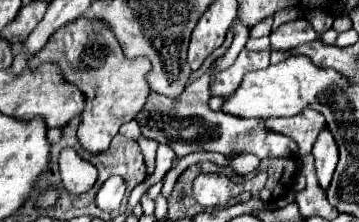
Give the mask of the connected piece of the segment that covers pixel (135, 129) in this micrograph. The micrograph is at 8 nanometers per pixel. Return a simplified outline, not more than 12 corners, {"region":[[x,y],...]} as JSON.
{"region":[[135,119],[124,123],[119,133],[136,141],[141,135],[140,125]]}

